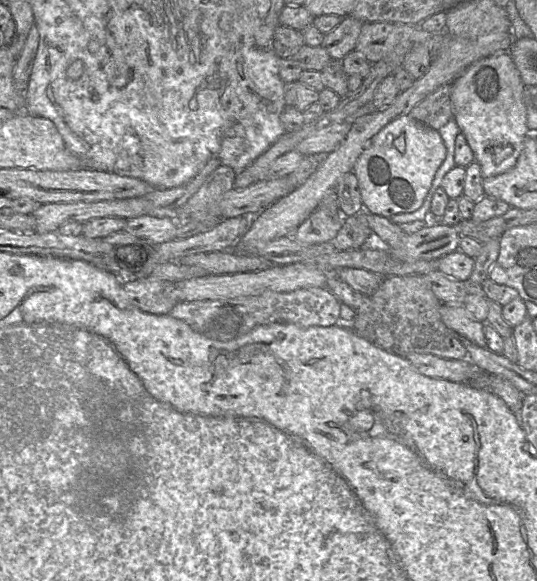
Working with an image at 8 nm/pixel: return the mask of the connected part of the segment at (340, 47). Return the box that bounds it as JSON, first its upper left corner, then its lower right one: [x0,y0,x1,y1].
[323,16,364,61]

